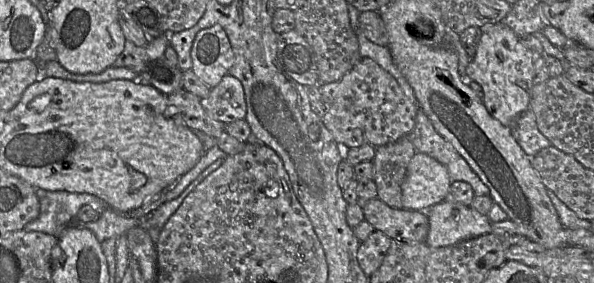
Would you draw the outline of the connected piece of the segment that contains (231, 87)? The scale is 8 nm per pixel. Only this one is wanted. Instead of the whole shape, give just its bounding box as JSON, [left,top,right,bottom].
[201,74,246,124]

